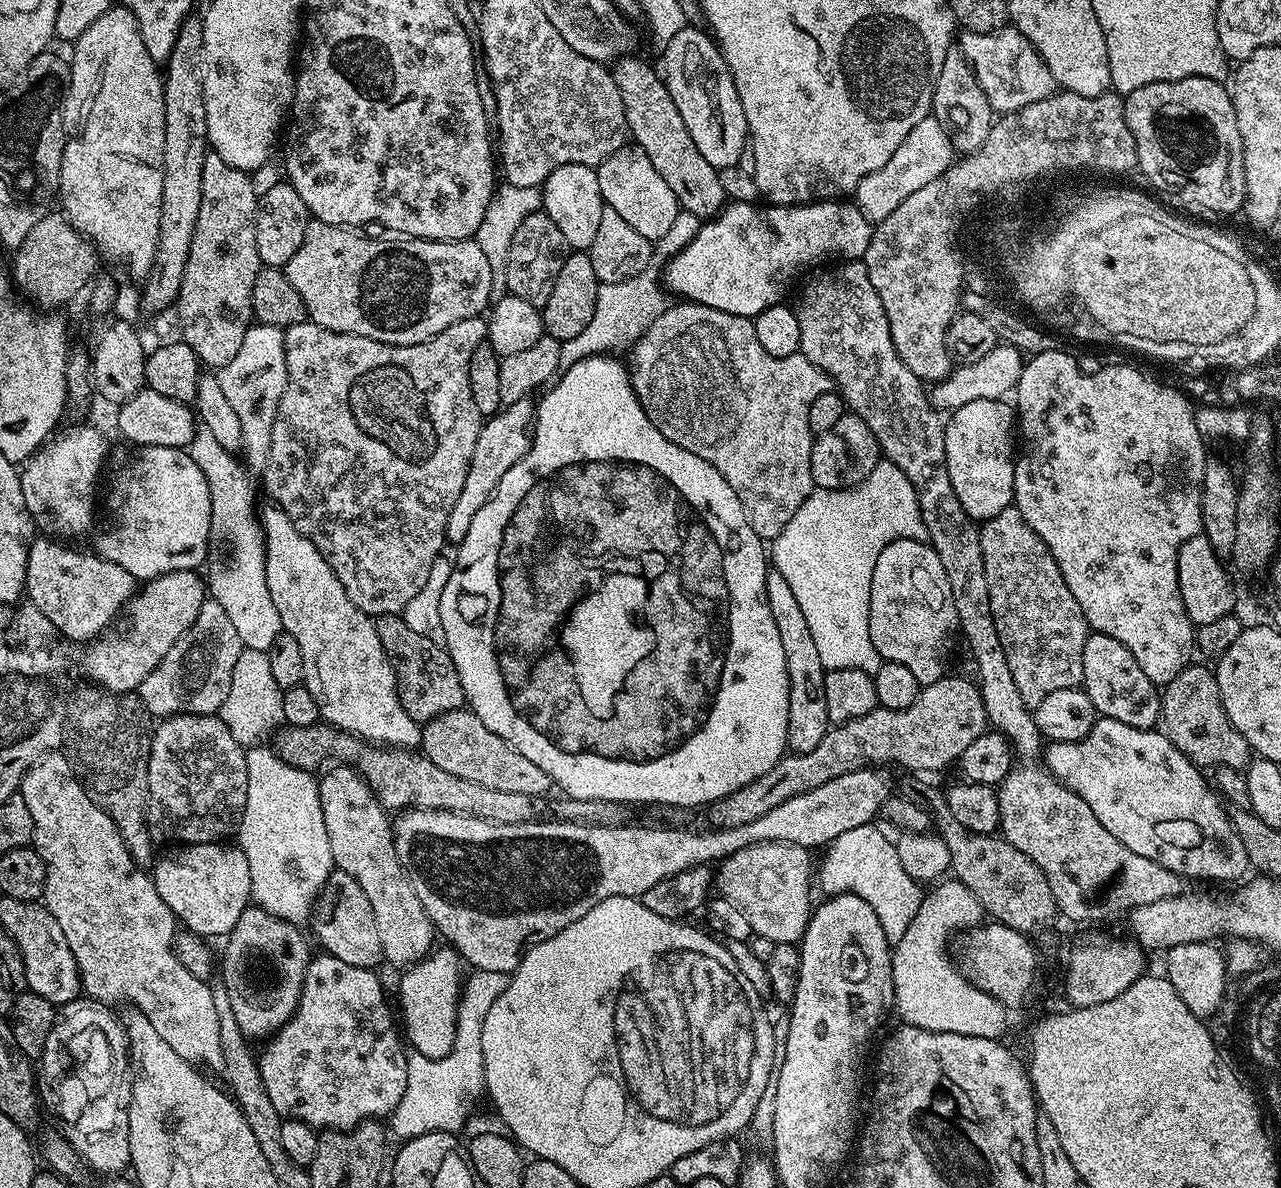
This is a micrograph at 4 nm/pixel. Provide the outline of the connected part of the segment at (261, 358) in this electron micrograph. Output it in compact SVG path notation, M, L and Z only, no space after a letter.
M259 322L253 323L246 330L246 338L242 338L242 347L238 349L238 354L234 354L234 358L230 358L230 362L226 362L224 368L219 369L218 375L222 382L222 390L226 393L226 399L230 402L230 406L234 406L234 414L238 414L238 422L241 423L242 428L242 453L248 459L248 464L256 470L263 469L268 462L268 455L270 454L270 434L274 430L274 418L278 414L278 402L282 402L282 394L286 390L286 346L284 345L284 329L275 328L269 324L262 324Z

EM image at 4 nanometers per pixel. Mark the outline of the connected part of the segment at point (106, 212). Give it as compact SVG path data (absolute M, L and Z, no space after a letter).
M113 6L106 10L82 35L74 42L76 48L70 55L70 71L68 87L64 93L64 149L62 150L62 166L60 167L60 204L65 216L78 231L84 233L91 243L95 244L101 253L104 252L112 260L124 264L124 268L137 282L147 277L152 263L156 260L158 250L158 230L162 218L162 174L164 173L164 151L166 150L166 110L164 109L164 78L158 61L150 58L150 50L146 50L146 42L142 42L142 34L138 30L138 22L134 14L123 6Z

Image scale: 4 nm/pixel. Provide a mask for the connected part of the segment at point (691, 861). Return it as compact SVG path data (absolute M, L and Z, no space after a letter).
M873 766L842 774L842 778L830 778L814 790L806 790L797 796L786 798L782 806L766 810L762 818L746 822L746 826L712 828L708 832L686 832L682 828L604 828L600 824L495 824L482 818L467 816L461 812L414 808L404 810L394 820L394 839L400 853L400 861L410 882L432 920L432 927L445 936L455 948L465 965L473 964L475 971L516 971L525 952L534 946L554 938L570 922L578 922L582 914L594 910L598 902L615 896L643 897L650 886L670 878L674 874L690 872L699 864L711 865L733 856L746 846L762 842L782 842L802 846L809 850L823 849L838 834L855 830L858 826L873 823L881 815L884 803L893 795L892 776L884 766Z

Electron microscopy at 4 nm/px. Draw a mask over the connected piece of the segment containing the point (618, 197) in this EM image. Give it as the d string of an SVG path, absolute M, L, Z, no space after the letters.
M625 147L619 153L619 160L620 164L603 160L595 167L598 190L602 190L605 205L618 210L624 221L630 222L630 226L634 226L634 230L638 230L638 234L642 234L647 240L661 240L682 210L674 190L670 190L670 186L666 186L666 178L662 178L662 174L658 174L654 166L650 166L650 158L646 158L646 154L635 147Z

